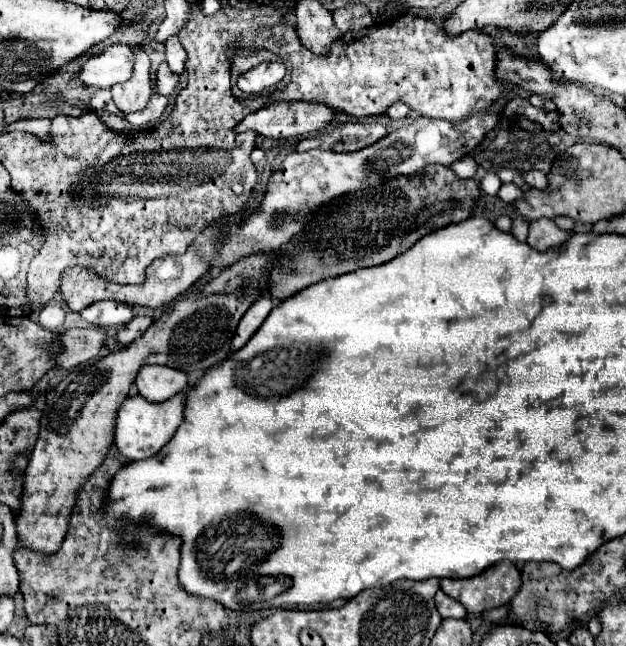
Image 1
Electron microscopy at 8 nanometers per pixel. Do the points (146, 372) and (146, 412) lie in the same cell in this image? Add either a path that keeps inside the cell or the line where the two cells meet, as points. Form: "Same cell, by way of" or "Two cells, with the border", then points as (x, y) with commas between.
Two cells, with the border (140, 394), (150, 403), (163, 403), (185, 388), (188, 388)

